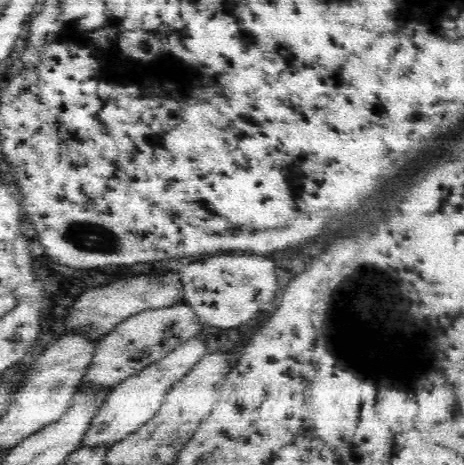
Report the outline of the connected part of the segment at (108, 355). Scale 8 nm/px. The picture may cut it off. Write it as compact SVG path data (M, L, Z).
M186 303L144 310L130 316L116 325L108 335L101 337L87 372L82 377L81 385L90 384L94 388L100 388L100 394L108 395L112 387L152 365L194 335L198 335L202 327L206 327L206 324L197 317L194 308Z

